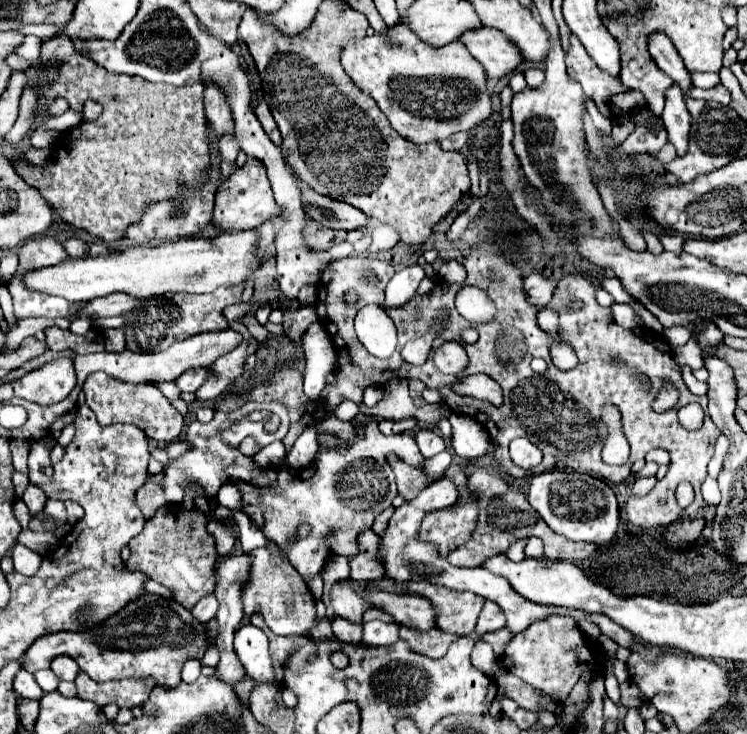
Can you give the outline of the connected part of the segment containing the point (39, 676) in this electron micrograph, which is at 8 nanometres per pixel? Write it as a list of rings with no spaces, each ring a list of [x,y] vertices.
[[[44,669],[44,671],[38,671],[38,673],[34,673],[34,679],[36,679],[36,683],[42,687],[42,691],[44,693],[50,693],[50,691],[56,691],[58,689],[58,677],[50,671],[50,669]]]

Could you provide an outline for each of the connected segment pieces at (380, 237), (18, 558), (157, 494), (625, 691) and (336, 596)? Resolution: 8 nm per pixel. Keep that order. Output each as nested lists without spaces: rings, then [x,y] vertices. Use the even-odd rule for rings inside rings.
[[[371,219],[371,227],[364,230],[365,236],[370,236],[370,250],[375,252],[392,249],[400,240],[400,235],[394,227]]]
[[[16,545],[14,547],[14,553],[12,553],[12,559],[14,559],[14,569],[22,575],[34,575],[42,563],[42,555],[30,551],[28,547],[24,545]]]
[[[150,479],[148,483],[144,483],[136,495],[134,495],[134,503],[140,507],[140,511],[144,513],[146,519],[150,519],[150,515],[154,515],[154,511],[166,503],[166,495],[164,495],[164,487],[158,479]]]
[[[624,681],[624,683],[620,685],[620,691],[622,691],[622,699],[620,699],[620,703],[622,703],[624,707],[630,707],[630,705],[642,705],[644,699],[642,699],[638,687],[634,687],[634,683]]]
[[[344,581],[336,583],[330,591],[330,603],[334,607],[334,613],[342,619],[348,619],[352,623],[362,623],[364,615],[364,599],[358,597]]]

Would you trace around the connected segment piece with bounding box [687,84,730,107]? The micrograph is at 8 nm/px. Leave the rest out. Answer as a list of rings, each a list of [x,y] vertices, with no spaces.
[[[722,84],[706,90],[693,87],[687,92],[687,95],[694,99],[720,103],[723,107],[730,104],[730,92]]]

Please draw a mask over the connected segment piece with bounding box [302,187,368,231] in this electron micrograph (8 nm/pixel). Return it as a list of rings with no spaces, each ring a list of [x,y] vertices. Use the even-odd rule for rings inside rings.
[[[310,187],[302,189],[302,203],[306,207],[308,217],[330,229],[354,231],[354,229],[364,229],[368,225],[368,217],[362,215],[362,211],[358,211],[356,207],[324,197]]]

